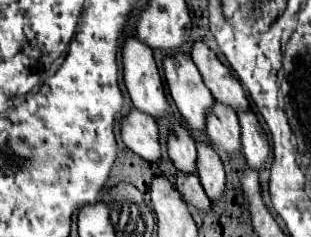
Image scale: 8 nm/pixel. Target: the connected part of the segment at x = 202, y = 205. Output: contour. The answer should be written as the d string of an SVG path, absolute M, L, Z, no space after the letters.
M178 171L178 181L176 181L176 187L178 187L178 191L182 193L182 197L184 197L184 201L188 203L188 205L194 205L196 209L200 209L200 211L210 211L212 209L212 203L210 203L210 199L206 197L206 193L204 193L204 189L202 189L202 185L200 185L200 181L198 181L198 177L196 175L182 175L180 171Z

